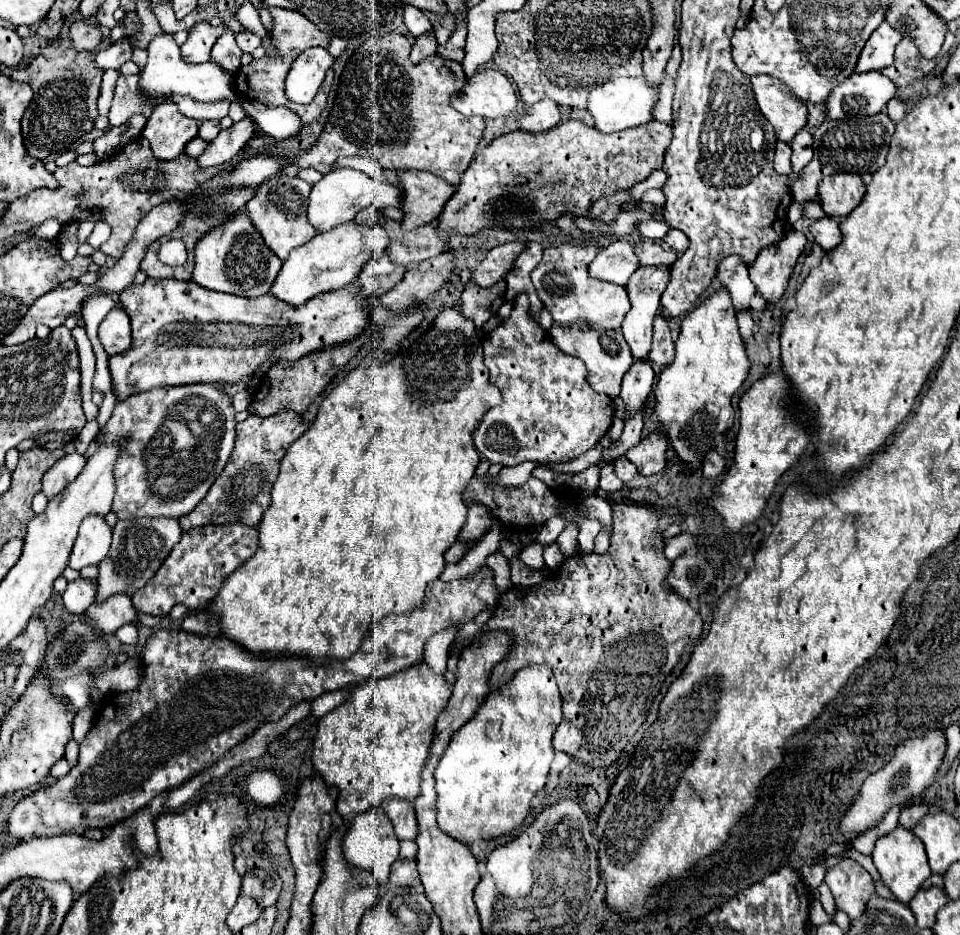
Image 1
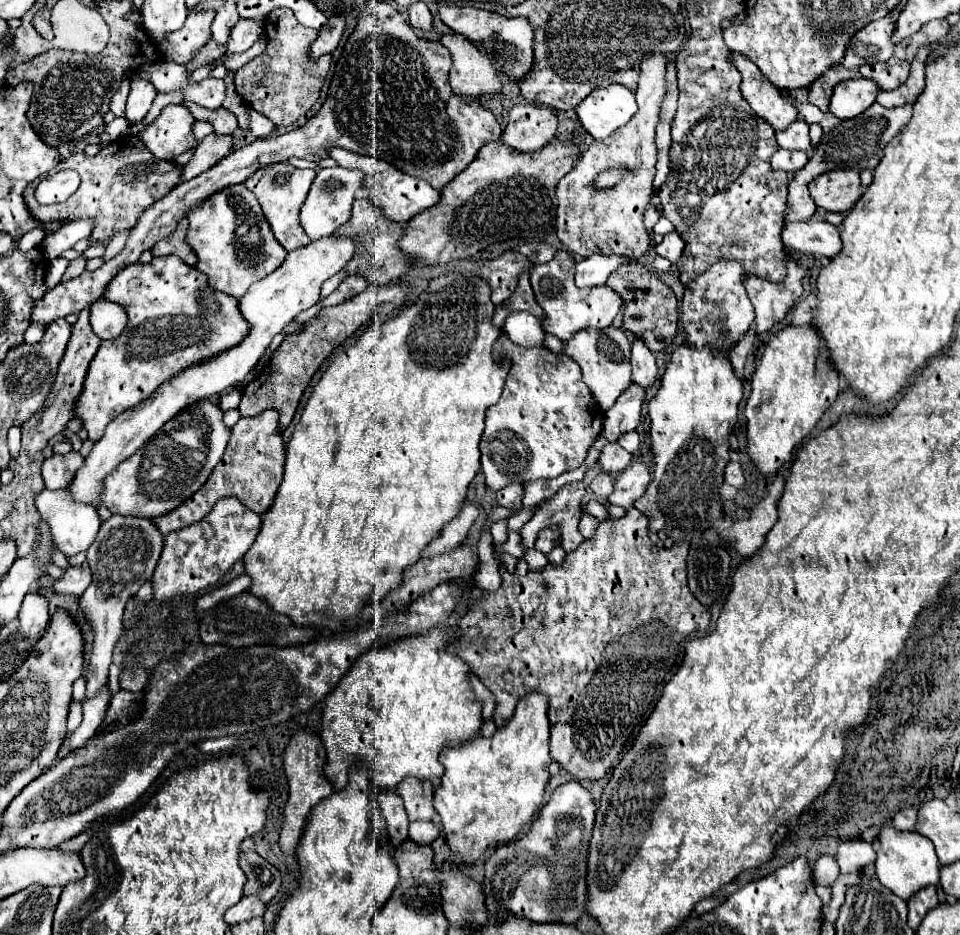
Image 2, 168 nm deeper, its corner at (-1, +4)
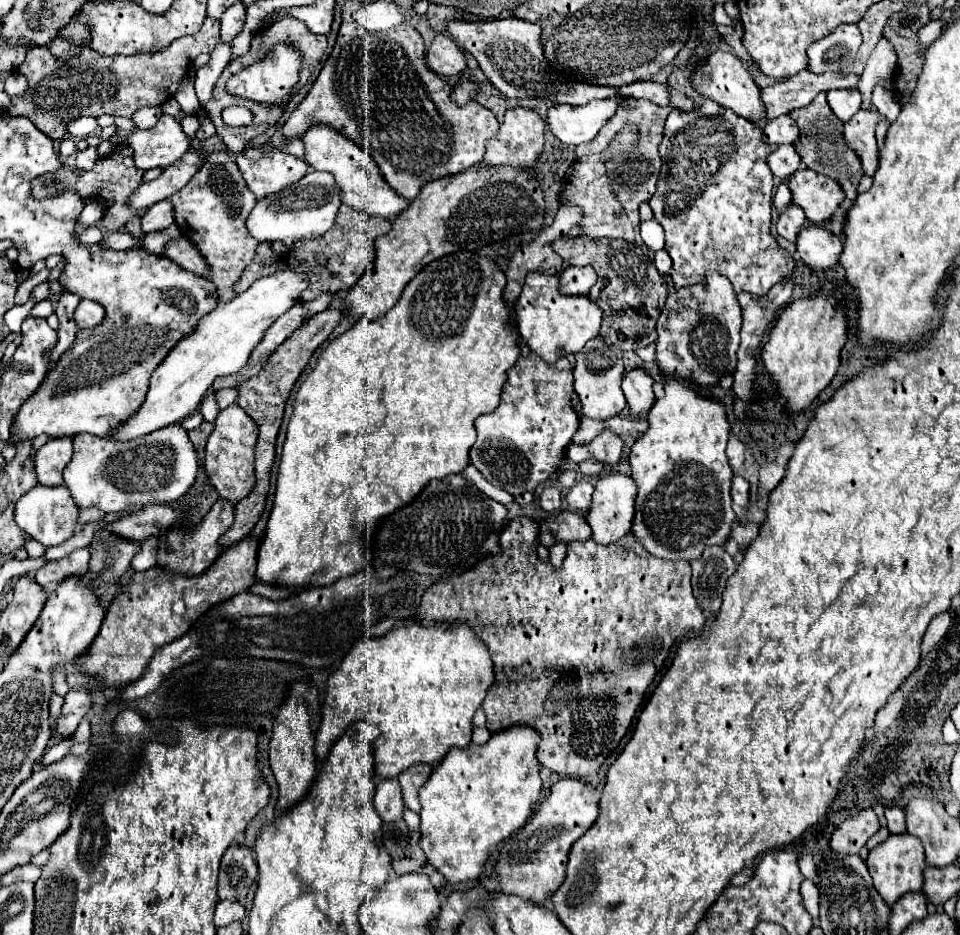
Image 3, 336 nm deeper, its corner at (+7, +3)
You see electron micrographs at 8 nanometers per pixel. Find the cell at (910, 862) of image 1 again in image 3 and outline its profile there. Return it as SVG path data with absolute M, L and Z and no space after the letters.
M908 832L890 834L884 842L880 842L874 850L868 852L866 866L874 880L874 888L886 900L886 904L892 906L900 896L904 896L906 892L916 892L924 884L922 872L926 868L926 856L922 852L922 842Z

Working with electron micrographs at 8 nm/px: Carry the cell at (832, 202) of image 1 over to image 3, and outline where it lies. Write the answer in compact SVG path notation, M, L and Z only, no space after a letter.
M810 168L794 172L788 186L792 190L792 202L798 204L814 224L828 220L844 200L844 192L838 182L816 174Z

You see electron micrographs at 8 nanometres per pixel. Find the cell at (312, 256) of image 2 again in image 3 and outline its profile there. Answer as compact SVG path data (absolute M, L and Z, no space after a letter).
M300 268L278 270L270 276L262 276L252 286L238 294L234 300L220 304L212 310L212 314L204 316L194 330L194 336L180 340L178 346L166 356L166 360L154 370L146 400L138 412L134 412L126 422L118 424L108 440L128 442L134 438L142 438L162 426L176 424L200 406L200 402L208 396L212 382L218 376L236 374L250 362L252 350L260 344L266 330L294 304L300 302L302 292L310 284L310 274Z

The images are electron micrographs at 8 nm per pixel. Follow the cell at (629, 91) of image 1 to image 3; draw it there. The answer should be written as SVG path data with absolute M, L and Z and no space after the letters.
M622 96L594 100L586 106L556 104L550 108L546 124L560 142L578 146L596 138L598 130L610 120L610 116L614 116L620 102Z

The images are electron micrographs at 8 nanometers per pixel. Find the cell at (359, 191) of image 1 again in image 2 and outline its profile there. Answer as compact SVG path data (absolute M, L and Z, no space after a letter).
M342 167L320 169L300 209L300 225L306 231L306 235L312 241L318 241L322 237L332 235L340 225L344 225L352 215L352 201L360 187L362 187L362 171L352 171Z

